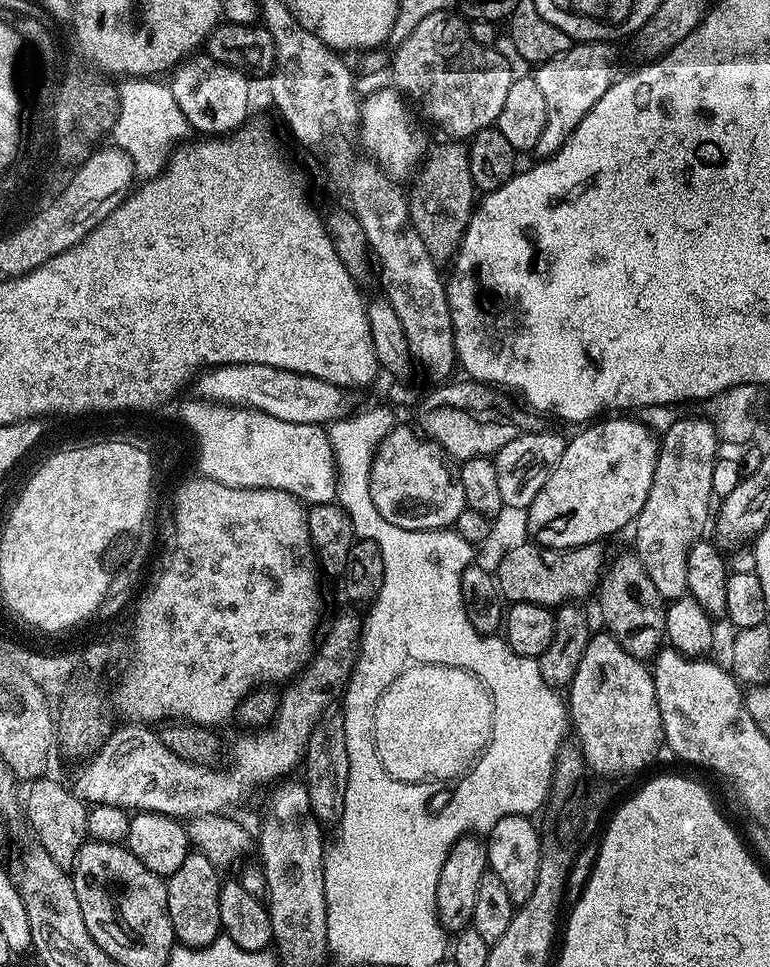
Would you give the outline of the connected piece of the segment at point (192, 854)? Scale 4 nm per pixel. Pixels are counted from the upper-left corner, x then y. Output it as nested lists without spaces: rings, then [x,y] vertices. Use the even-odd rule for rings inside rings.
[[[196,850],[189,851],[186,862],[182,862],[182,866],[178,866],[178,870],[167,877],[166,883],[166,906],[177,941],[185,948],[204,948],[214,942],[222,932],[218,918],[218,894],[222,876],[216,873],[211,858]]]

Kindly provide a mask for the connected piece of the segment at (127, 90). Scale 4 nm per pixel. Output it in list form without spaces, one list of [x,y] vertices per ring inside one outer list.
[[[128,78],[119,85],[121,112],[118,114],[117,125],[111,132],[111,139],[115,147],[122,149],[136,168],[137,177],[156,178],[168,168],[174,156],[174,149],[179,140],[184,140],[190,133],[190,125],[187,118],[178,110],[178,102],[174,102],[174,94],[167,83],[159,84],[156,78]]]

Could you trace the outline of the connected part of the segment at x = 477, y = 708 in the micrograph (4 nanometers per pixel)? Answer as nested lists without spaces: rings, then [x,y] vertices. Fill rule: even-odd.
[[[408,656],[400,671],[395,672],[376,697],[372,707],[372,724],[369,725],[370,750],[383,776],[406,789],[420,790],[424,809],[435,814],[446,810],[446,802],[460,792],[461,785],[472,777],[481,760],[488,756],[498,730],[496,714],[495,689],[474,668]]]

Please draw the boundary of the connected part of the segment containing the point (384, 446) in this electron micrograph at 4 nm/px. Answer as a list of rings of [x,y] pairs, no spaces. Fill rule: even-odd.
[[[403,426],[393,428],[377,446],[376,457],[372,460],[370,498],[374,506],[378,506],[378,514],[382,514],[386,522],[394,522],[394,526],[402,526],[402,530],[429,532],[431,528],[447,529],[455,525],[458,514],[462,514],[466,505],[462,494],[462,482],[451,466],[453,467],[449,457],[445,456],[438,445],[414,432],[412,434]]]

